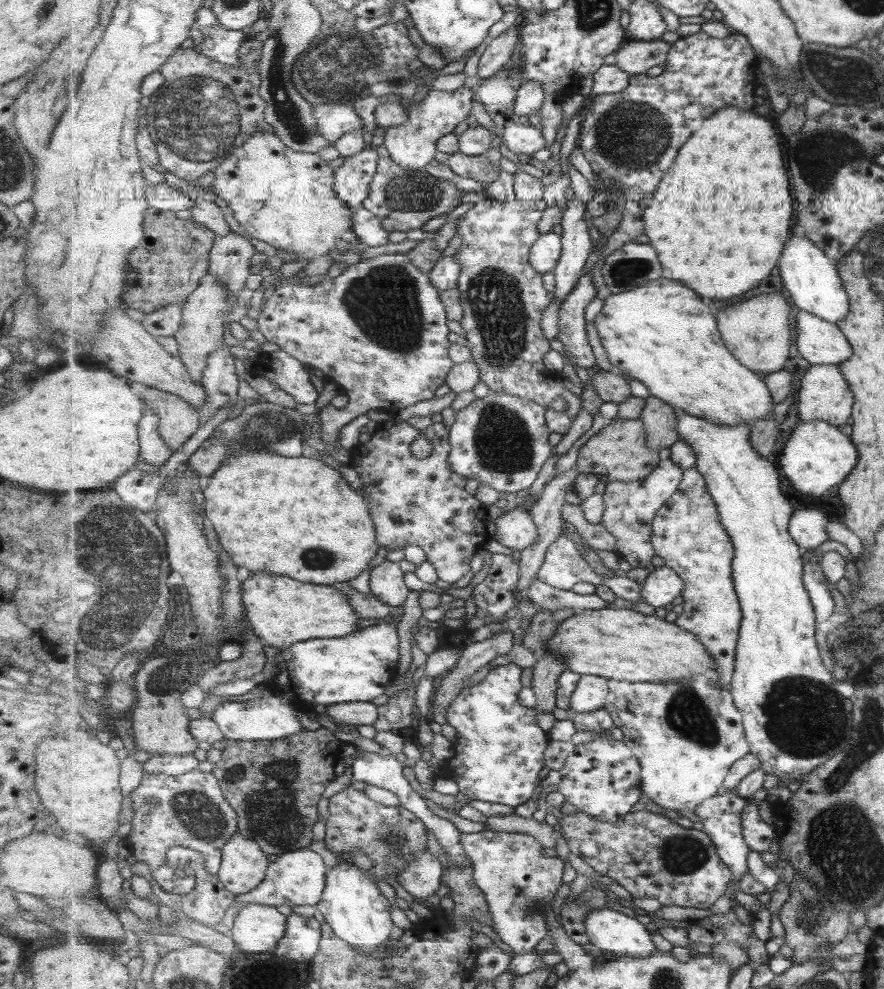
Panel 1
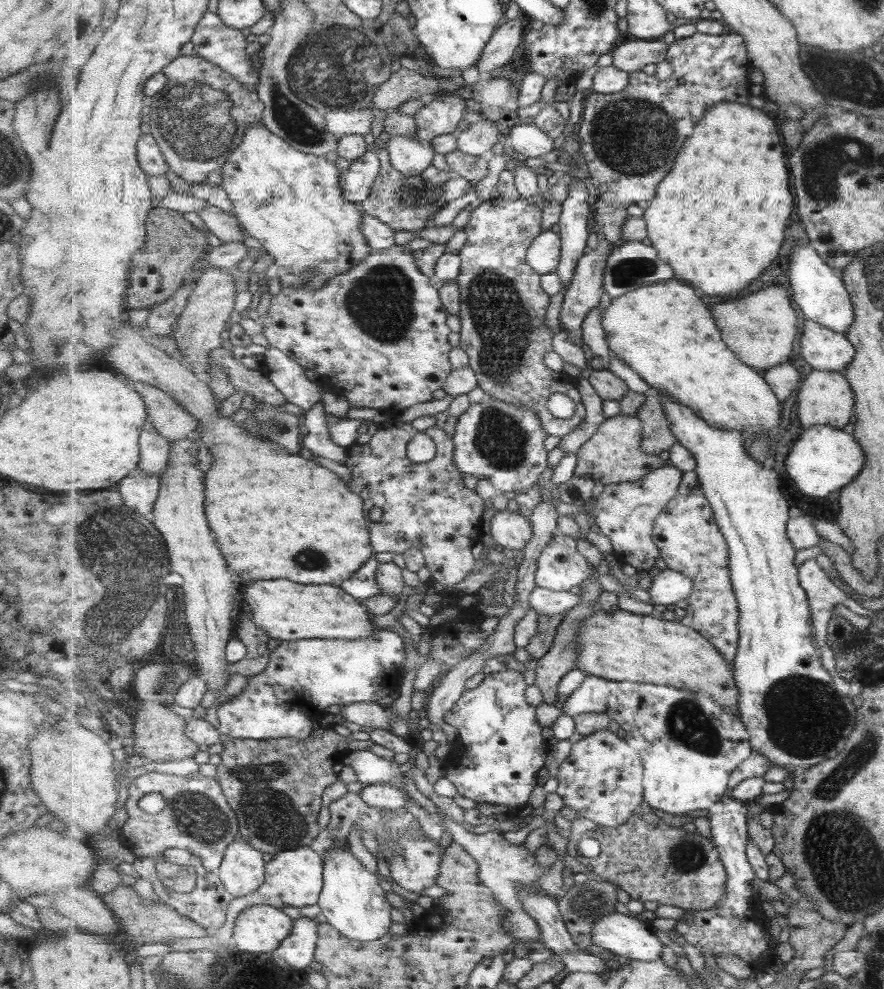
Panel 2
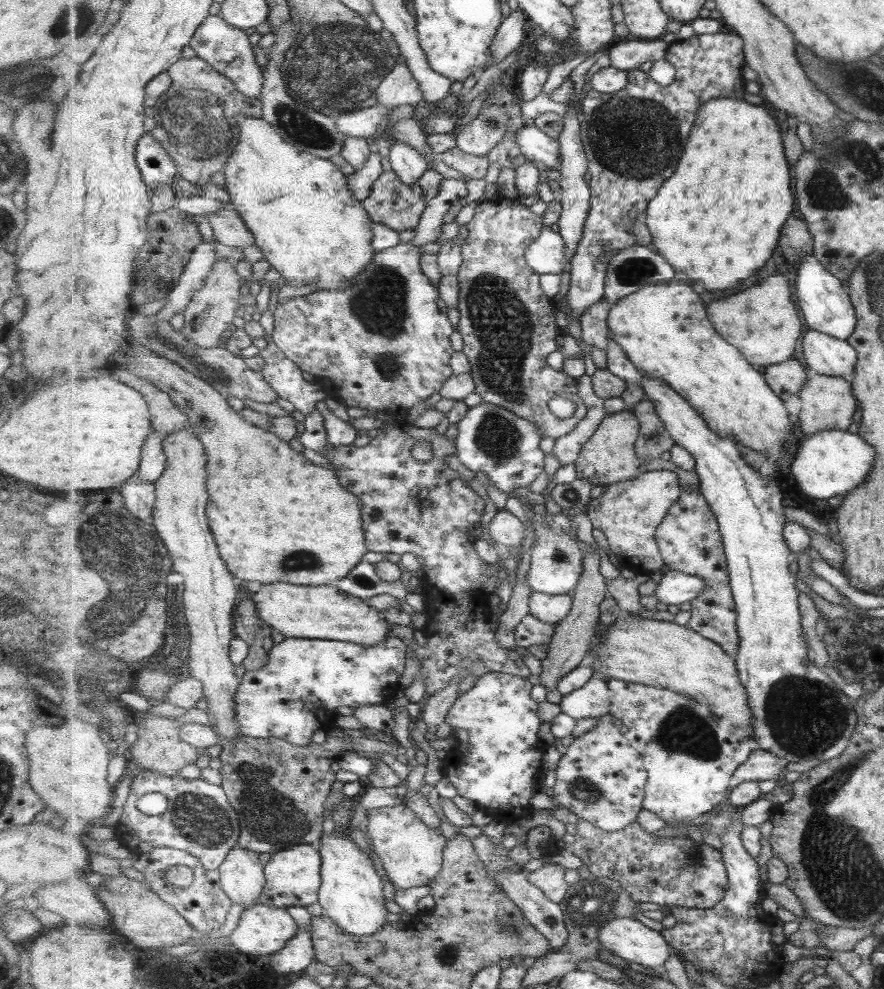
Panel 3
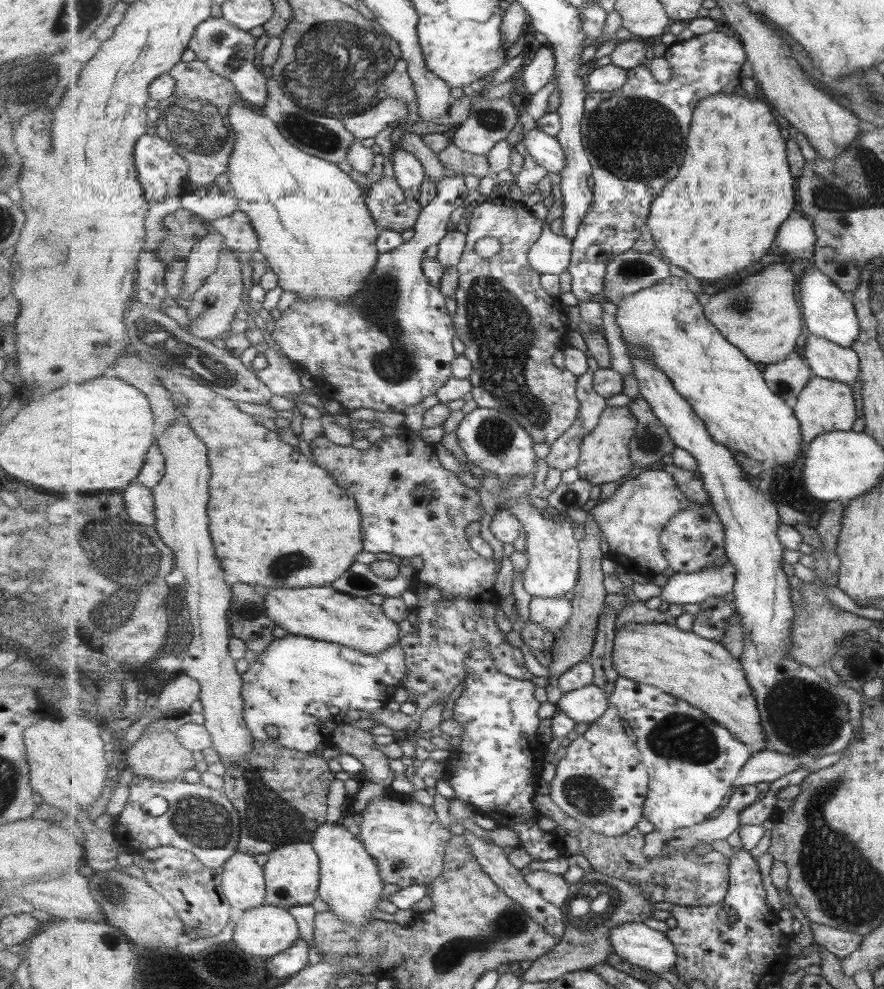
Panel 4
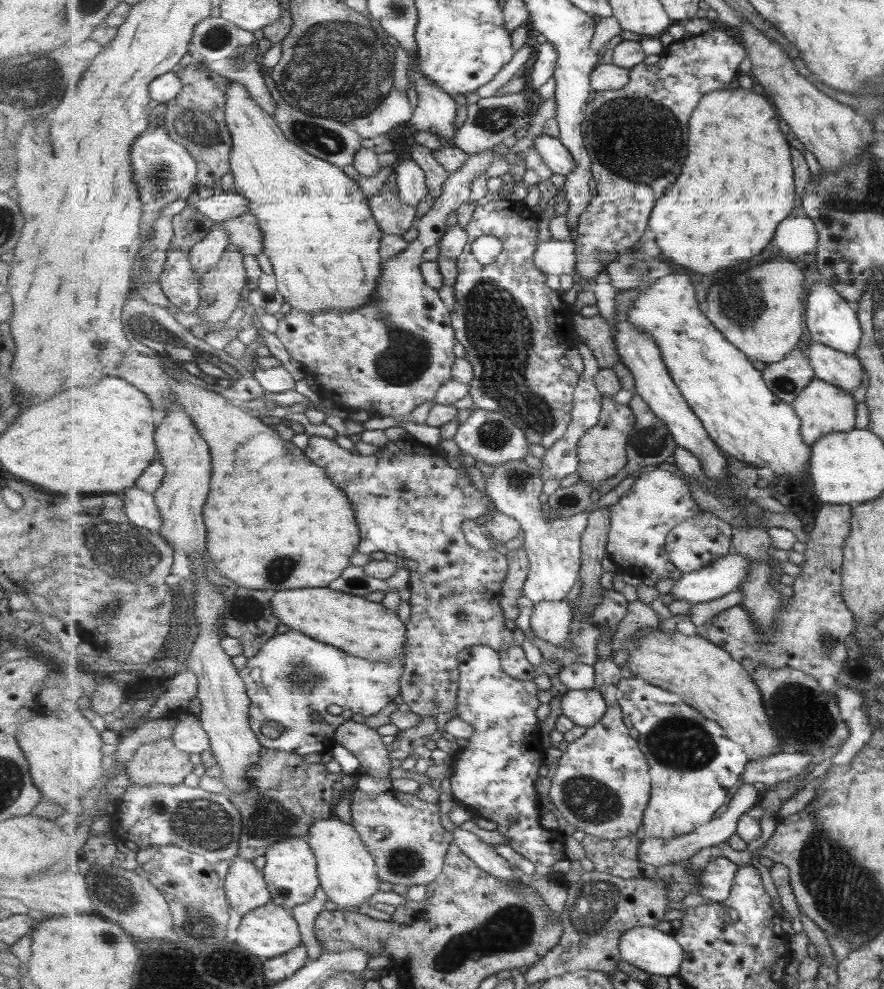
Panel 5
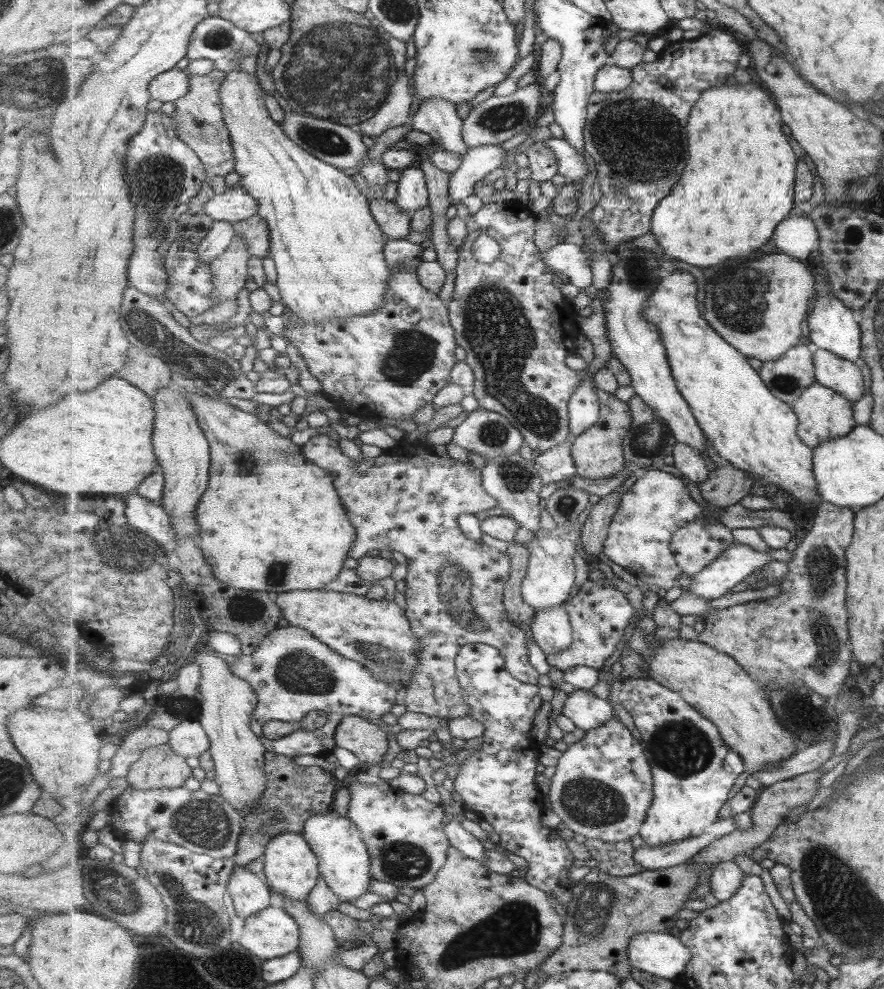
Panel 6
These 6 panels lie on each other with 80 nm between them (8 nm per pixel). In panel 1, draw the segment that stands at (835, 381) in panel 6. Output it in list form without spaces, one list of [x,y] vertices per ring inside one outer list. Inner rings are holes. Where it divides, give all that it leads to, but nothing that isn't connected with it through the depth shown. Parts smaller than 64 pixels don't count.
[[[797,309],[797,346],[811,366],[841,365],[853,356],[854,347],[834,323]]]

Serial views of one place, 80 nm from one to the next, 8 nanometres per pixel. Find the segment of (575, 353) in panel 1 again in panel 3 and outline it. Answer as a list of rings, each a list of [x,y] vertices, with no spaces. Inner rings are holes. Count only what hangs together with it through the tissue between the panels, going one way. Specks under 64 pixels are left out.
[[[716,32],[715,34],[693,34],[688,39],[683,41],[676,41],[670,45],[670,50],[666,54],[666,59],[676,66],[676,80],[675,83],[671,84],[669,87],[663,87],[661,84],[655,83],[653,79],[644,74],[640,69],[628,71],[629,84],[624,90],[620,92],[605,94],[596,92],[593,88],[587,87],[581,98],[582,104],[582,137],[584,138],[584,146],[586,151],[587,160],[589,160],[589,172],[592,177],[590,185],[592,190],[592,201],[591,210],[589,213],[589,218],[585,224],[585,232],[582,236],[582,241],[578,246],[577,254],[570,260],[569,272],[571,276],[570,290],[567,293],[567,304],[571,308],[571,315],[576,316],[579,320],[582,314],[596,302],[599,302],[605,298],[606,294],[606,277],[602,273],[603,271],[597,266],[597,262],[603,262],[605,264],[610,264],[613,257],[619,254],[622,250],[626,248],[631,248],[635,246],[638,242],[637,235],[634,234],[635,225],[639,223],[639,220],[645,220],[644,217],[648,211],[650,202],[657,196],[657,192],[661,190],[661,186],[665,184],[665,180],[669,180],[677,168],[679,168],[679,162],[685,154],[685,144],[687,144],[687,138],[691,134],[691,128],[695,126],[695,118],[703,104],[707,104],[707,100],[715,100],[715,98],[743,98],[743,93],[745,92],[746,80],[743,79],[743,66],[746,64],[746,53],[745,53],[746,42],[737,34],[730,34],[725,32]]]

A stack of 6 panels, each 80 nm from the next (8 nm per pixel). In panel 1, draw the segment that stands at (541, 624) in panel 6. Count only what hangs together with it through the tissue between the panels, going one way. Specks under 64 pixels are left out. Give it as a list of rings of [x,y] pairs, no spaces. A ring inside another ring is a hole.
[[[539,578],[533,581],[533,585],[529,586],[529,591],[525,594],[527,598],[535,604],[535,608],[547,611],[559,611],[571,609],[573,612],[580,610],[602,610],[613,607],[615,609],[631,609],[633,605],[630,601],[617,598],[613,604],[605,602],[596,593],[583,596],[583,594],[575,594],[571,590],[555,589],[549,586]]]

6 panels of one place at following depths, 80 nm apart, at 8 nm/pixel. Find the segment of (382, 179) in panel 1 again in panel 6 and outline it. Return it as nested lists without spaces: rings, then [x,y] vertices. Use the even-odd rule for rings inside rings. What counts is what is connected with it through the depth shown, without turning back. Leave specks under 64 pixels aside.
[[[374,198],[370,201],[370,207],[378,222],[381,231],[389,240],[402,240],[409,236],[412,230],[412,215],[403,212],[395,200]]]

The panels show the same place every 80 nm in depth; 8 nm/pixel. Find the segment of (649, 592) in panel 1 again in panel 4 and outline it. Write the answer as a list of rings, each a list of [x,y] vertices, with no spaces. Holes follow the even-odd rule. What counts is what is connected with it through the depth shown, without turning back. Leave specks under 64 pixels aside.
[[[729,562],[705,572],[675,573],[663,586],[661,597],[669,604],[698,604],[711,597],[732,593],[737,583],[737,570]]]

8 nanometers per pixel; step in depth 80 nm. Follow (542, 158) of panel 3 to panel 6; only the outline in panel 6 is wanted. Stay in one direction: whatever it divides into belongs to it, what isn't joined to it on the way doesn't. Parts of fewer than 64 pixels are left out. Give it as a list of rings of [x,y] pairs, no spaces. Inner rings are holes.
[[[551,136],[543,142],[551,148],[551,152],[555,152],[557,164],[560,167],[558,174],[563,175],[568,182],[583,182],[591,174],[591,168],[585,156],[579,154],[567,139]]]

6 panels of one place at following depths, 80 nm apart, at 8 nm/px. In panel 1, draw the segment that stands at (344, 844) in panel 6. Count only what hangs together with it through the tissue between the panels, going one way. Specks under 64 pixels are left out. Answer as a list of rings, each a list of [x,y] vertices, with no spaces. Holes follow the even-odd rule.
[[[345,858],[337,859],[337,864],[328,871],[326,880],[322,901],[316,908],[339,938],[364,953],[376,951],[379,945],[387,943],[395,928],[391,920],[391,902],[381,894],[375,881]]]

